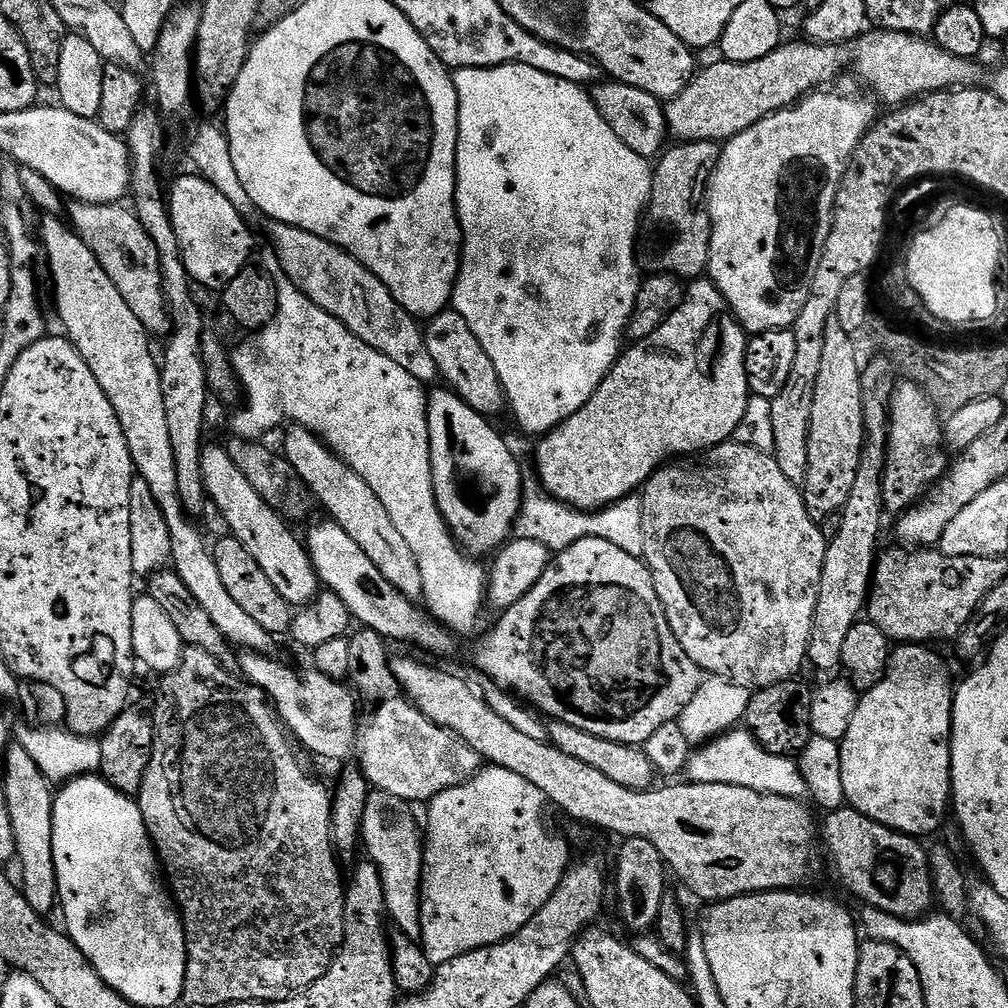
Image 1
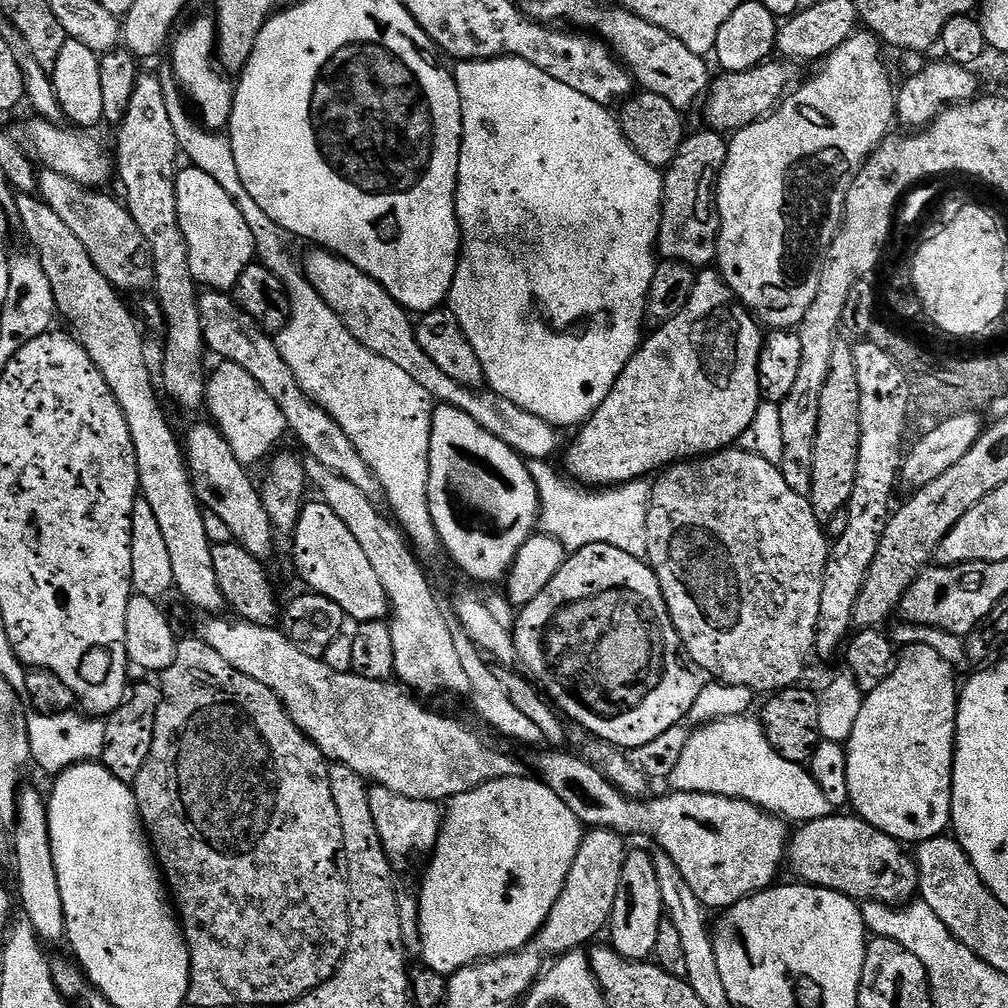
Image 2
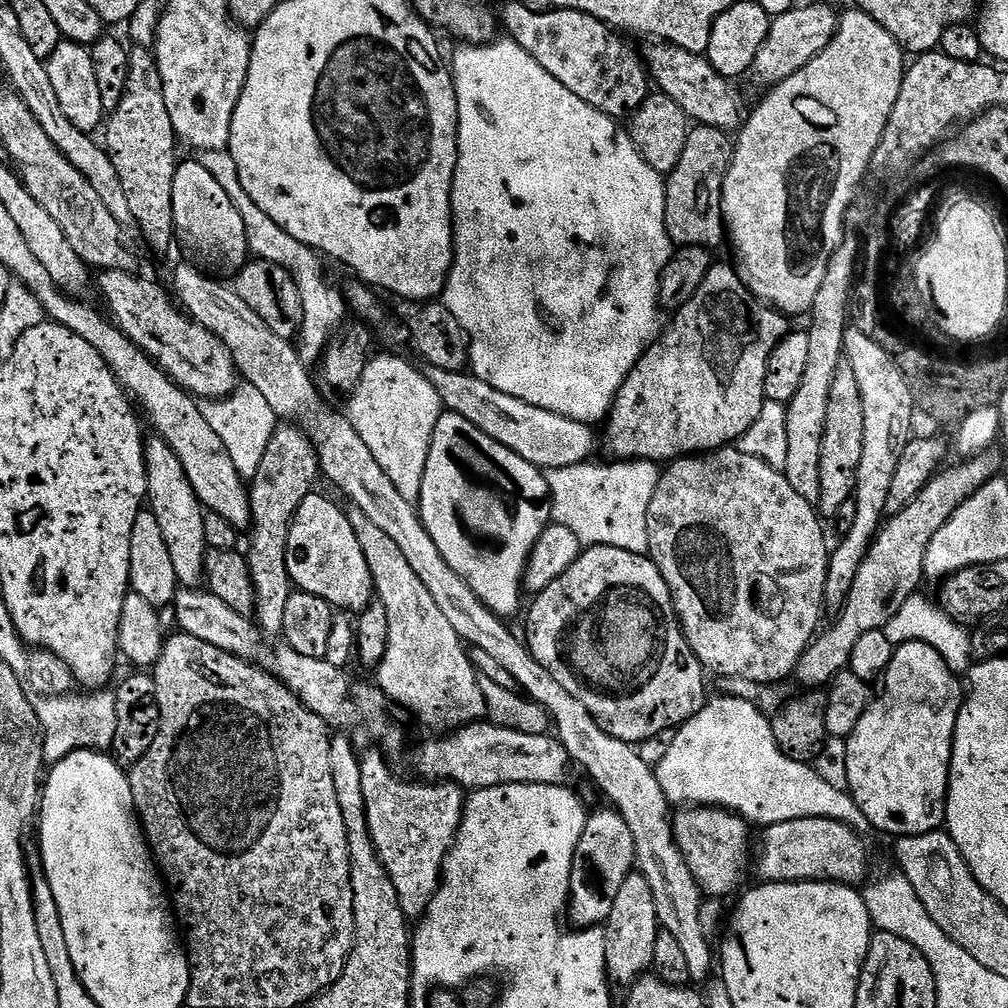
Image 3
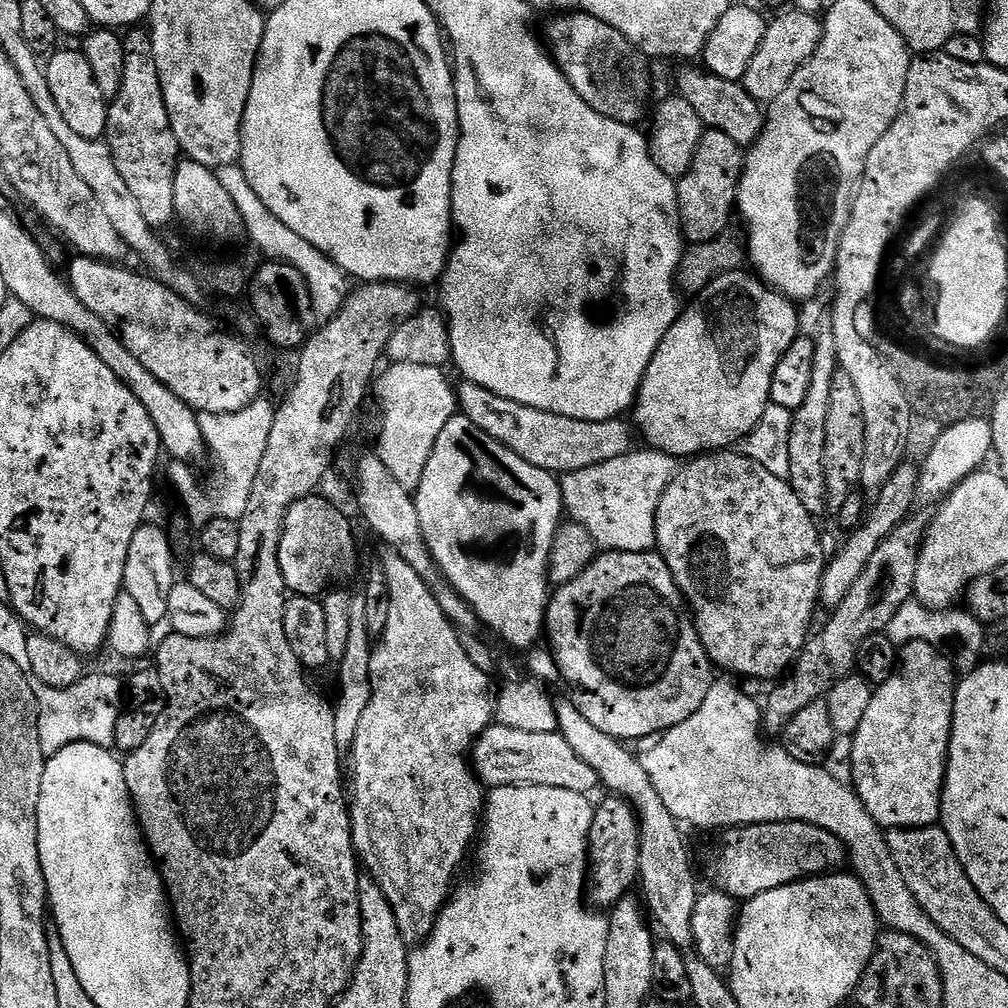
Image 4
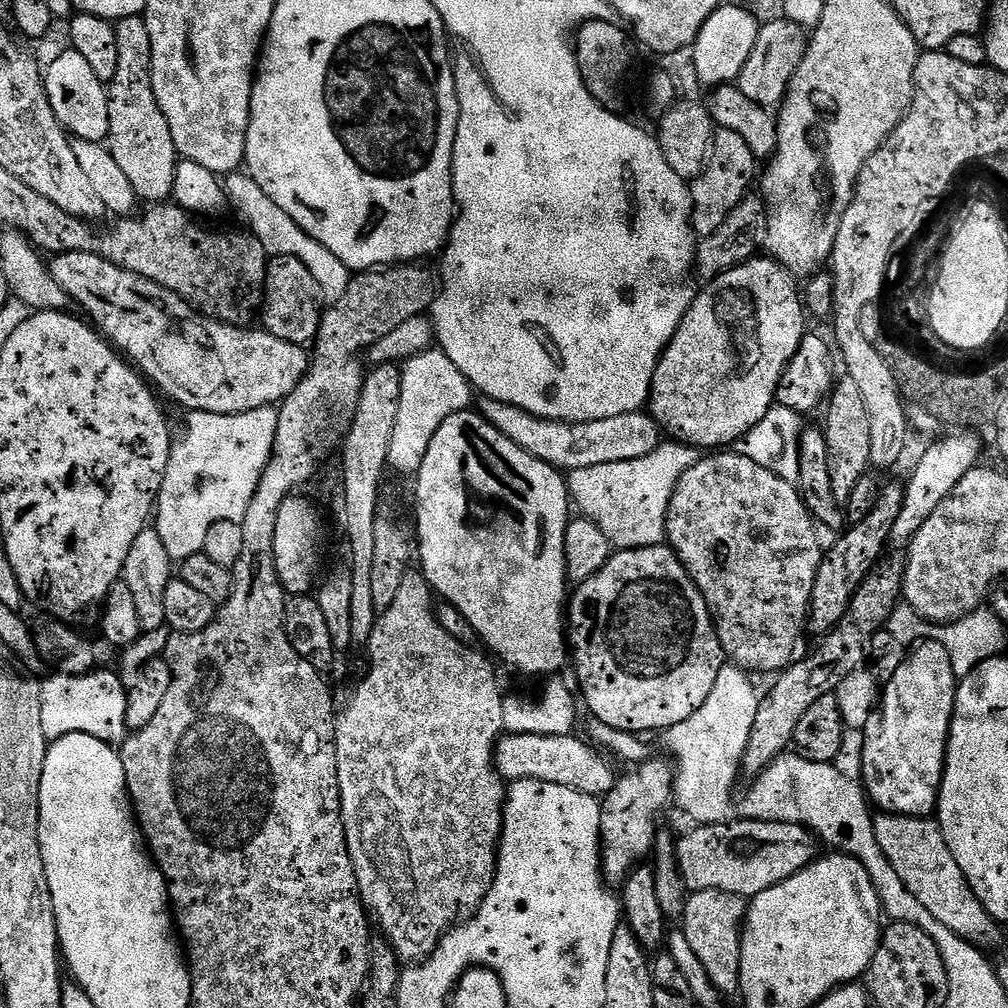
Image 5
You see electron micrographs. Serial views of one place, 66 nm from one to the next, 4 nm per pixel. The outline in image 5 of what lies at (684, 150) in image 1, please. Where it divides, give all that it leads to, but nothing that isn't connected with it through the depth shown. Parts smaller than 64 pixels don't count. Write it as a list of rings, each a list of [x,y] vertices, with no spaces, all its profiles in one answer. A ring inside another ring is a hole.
[[[719,129],[715,133],[712,141],[712,151],[709,155],[704,171],[691,181],[690,184],[690,219],[692,230],[697,237],[703,238],[714,234],[722,222],[740,205],[740,201],[745,199],[748,187],[753,187],[754,181],[758,176],[758,161],[756,155],[746,146],[734,130]],[[753,179],[753,180],[752,180]]]

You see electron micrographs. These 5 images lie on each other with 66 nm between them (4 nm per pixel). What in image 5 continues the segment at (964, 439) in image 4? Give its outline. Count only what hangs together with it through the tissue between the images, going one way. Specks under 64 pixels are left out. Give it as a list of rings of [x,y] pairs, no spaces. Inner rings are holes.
[[[960,430],[955,434],[957,436],[948,436],[945,440],[937,439],[929,443],[922,462],[914,470],[914,474],[906,480],[902,510],[898,510],[898,520],[894,522],[892,530],[891,543],[893,545],[907,545],[926,522],[926,518],[930,518],[930,514],[934,514],[934,510],[938,510],[941,502],[951,494],[954,486],[958,486],[958,482],[966,478],[968,471],[981,463],[980,440],[976,437],[979,435],[972,430]]]

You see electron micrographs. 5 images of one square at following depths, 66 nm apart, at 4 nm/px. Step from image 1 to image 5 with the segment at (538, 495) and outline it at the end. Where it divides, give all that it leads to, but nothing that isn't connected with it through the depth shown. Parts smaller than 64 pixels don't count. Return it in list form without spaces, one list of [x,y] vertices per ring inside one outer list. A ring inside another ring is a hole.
[[[664,442],[646,458],[636,458],[634,462],[606,462],[606,466],[586,466],[586,470],[574,470],[567,473],[568,495],[583,519],[598,526],[613,549],[654,548],[663,545],[666,540],[666,518],[670,498],[676,489],[676,483],[694,466],[698,459],[695,448],[679,442]]]

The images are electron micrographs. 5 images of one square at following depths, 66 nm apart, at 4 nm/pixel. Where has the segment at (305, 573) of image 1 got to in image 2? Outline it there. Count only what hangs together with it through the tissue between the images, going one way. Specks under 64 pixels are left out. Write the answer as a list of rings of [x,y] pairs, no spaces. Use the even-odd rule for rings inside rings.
[[[211,422],[196,424],[188,433],[183,433],[182,447],[188,462],[188,472],[192,476],[194,494],[207,511],[218,514],[226,526],[230,526],[233,541],[240,544],[250,554],[268,558],[272,552],[274,529],[260,497],[257,481],[248,477],[249,469],[238,462],[230,442]]]

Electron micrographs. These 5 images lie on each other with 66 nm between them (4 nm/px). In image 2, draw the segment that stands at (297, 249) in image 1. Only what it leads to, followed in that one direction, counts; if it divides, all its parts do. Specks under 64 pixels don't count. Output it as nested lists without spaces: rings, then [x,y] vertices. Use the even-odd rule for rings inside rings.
[[[312,250],[308,257],[303,257],[302,267],[304,276],[310,286],[314,288],[338,314],[338,318],[350,330],[350,334],[361,344],[366,346],[374,354],[386,358],[386,362],[394,362],[394,366],[402,366],[426,394],[432,396],[433,401],[449,404],[474,418],[482,430],[494,434],[506,446],[510,446],[525,461],[548,462],[553,459],[556,451],[559,453],[561,429],[555,428],[550,422],[538,418],[538,414],[530,414],[530,410],[522,410],[522,406],[514,406],[510,398],[502,398],[491,390],[477,390],[469,388],[466,384],[454,382],[450,374],[446,374],[435,364],[418,346],[416,337],[416,324],[407,308],[403,308],[381,284],[374,282],[358,266],[350,261],[342,259],[336,253],[327,250]]]

